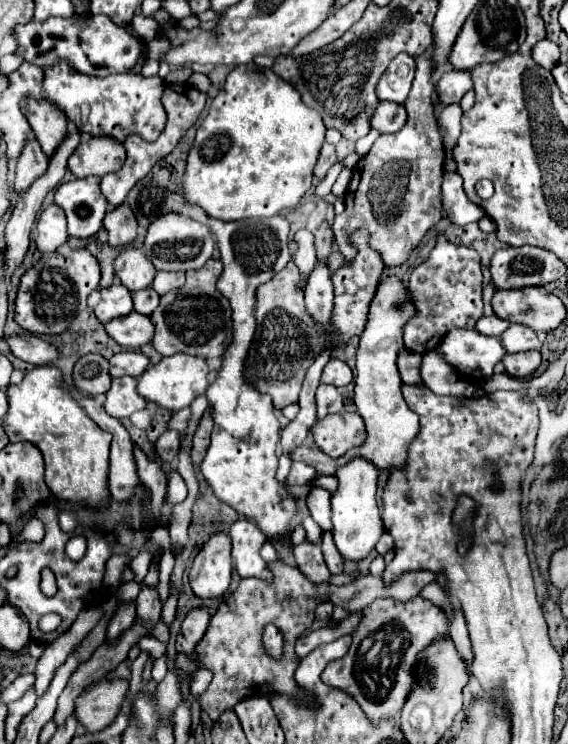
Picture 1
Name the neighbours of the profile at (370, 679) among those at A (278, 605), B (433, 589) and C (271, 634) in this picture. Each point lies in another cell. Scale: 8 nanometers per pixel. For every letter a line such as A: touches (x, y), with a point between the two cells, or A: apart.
A: touches (390, 598)
B: touches (435, 605)
C: apart

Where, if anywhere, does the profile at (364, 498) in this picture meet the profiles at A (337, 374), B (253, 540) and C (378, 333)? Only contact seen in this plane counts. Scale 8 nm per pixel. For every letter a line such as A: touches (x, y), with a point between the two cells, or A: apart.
A: apart
B: apart
C: touches (357, 456)

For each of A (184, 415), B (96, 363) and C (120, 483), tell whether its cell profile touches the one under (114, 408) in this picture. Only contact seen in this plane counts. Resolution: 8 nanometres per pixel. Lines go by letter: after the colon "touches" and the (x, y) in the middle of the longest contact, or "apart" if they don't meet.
A: apart
B: touches (108, 389)
C: touches (107, 412)

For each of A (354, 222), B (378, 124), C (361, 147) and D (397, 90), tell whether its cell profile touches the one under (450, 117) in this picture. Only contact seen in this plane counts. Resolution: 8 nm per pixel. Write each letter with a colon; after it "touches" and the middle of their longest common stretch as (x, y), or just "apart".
A: touches (439, 131)
B: apart
C: apart
D: apart

